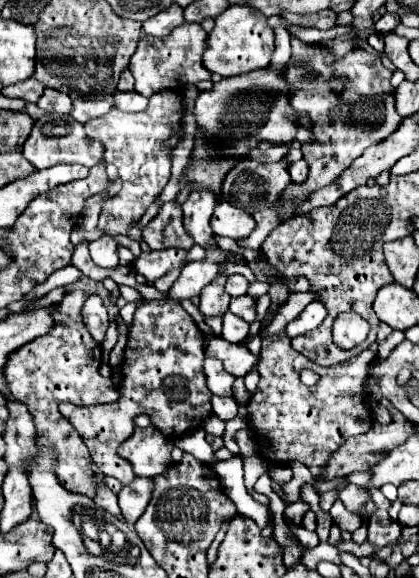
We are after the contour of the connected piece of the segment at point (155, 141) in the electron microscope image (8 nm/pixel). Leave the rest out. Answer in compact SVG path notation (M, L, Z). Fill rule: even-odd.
M163 90L149 98L147 110L139 114L123 114L121 110L111 110L101 118L89 120L85 132L89 138L99 140L105 146L103 160L119 168L123 188L113 198L103 202L99 216L99 230L109 234L125 234L129 224L145 214L155 196L161 194L171 176L171 152L177 148L183 136L183 96L175 90Z

